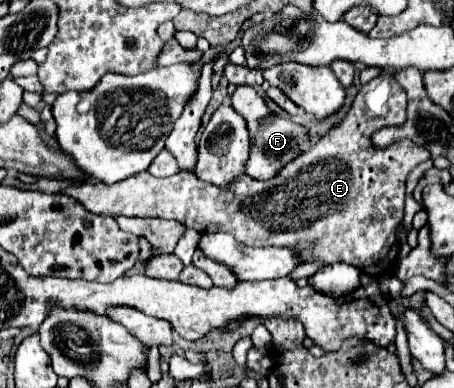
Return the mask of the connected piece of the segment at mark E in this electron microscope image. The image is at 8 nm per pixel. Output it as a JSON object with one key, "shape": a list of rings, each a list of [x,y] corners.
{"shape":[[[381,73],[359,89],[347,115],[341,119],[339,125],[331,127],[315,145],[311,145],[309,151],[301,153],[277,177],[269,181],[257,181],[249,175],[239,175],[227,187],[217,187],[213,183],[201,181],[193,171],[179,171],[173,177],[165,179],[153,177],[149,171],[143,171],[113,185],[101,181],[85,181],[81,187],[67,189],[65,195],[81,201],[81,205],[85,205],[85,209],[89,209],[91,213],[111,217],[127,215],[175,219],[191,229],[197,229],[199,233],[231,233],[247,247],[293,245],[295,249],[305,249],[307,259],[319,259],[325,261],[325,265],[343,261],[375,277],[393,275],[397,269],[399,251],[395,229],[403,219],[407,175],[413,167],[429,159],[429,151],[421,149],[419,145],[413,145],[413,141],[403,141],[385,149],[377,149],[371,145],[369,137],[373,131],[385,125],[399,125],[401,121],[405,121],[405,105],[407,95],[401,85],[397,85],[393,77],[389,77],[389,73]]]}

